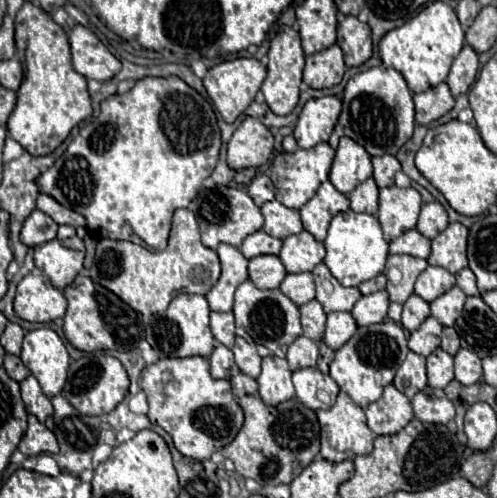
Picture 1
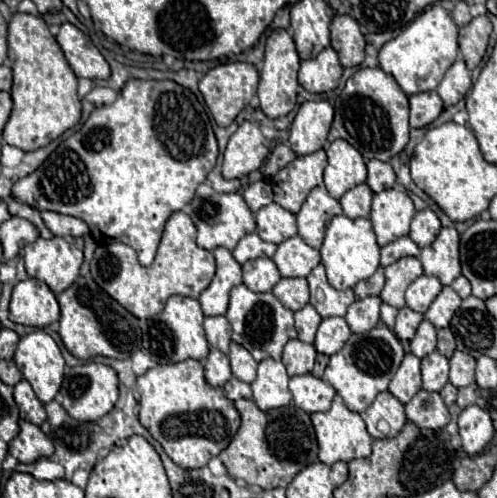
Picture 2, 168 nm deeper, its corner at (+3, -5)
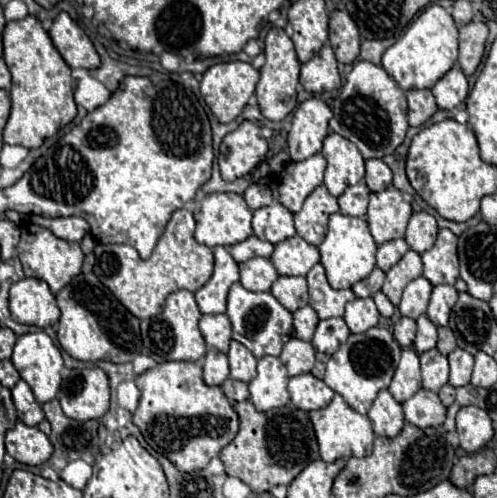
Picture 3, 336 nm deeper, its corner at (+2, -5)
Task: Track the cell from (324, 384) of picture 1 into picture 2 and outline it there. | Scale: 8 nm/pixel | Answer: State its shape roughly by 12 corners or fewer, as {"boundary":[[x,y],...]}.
{"boundary":[[291,377],[293,401],[305,413],[329,411],[335,389],[319,377]]}

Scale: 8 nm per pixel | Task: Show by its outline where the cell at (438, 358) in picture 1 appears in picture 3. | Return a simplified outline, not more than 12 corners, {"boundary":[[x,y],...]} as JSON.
{"boundary":[[430,349],[420,355],[422,383],[440,391],[448,383],[448,359]]}

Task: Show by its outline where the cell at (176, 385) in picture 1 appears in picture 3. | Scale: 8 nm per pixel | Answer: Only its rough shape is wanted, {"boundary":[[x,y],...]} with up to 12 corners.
{"boundary":[[202,365],[134,379],[146,443],[182,473],[204,469],[238,415]]}

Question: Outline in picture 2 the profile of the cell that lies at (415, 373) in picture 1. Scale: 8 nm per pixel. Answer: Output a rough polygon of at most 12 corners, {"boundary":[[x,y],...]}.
{"boundary":[[407,353],[389,391],[407,403],[421,389],[421,361]]}

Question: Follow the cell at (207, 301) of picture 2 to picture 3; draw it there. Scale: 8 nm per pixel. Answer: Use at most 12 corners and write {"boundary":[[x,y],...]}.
{"boundary":[[214,247],[214,273],[196,295],[204,315],[226,313],[240,279],[226,247]]}

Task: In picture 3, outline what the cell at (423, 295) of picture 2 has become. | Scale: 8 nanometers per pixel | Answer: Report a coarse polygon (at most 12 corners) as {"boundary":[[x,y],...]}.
{"boundary":[[424,277],[406,285],[398,311],[418,319],[428,307],[430,285]]}

